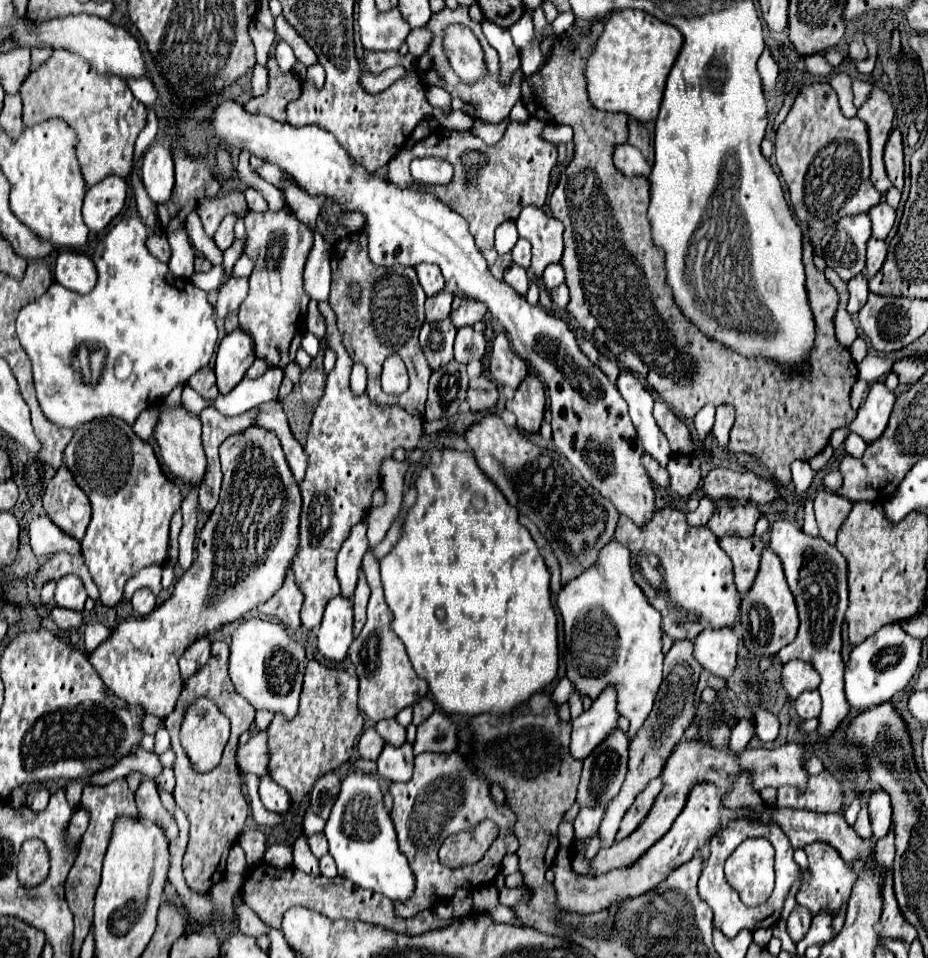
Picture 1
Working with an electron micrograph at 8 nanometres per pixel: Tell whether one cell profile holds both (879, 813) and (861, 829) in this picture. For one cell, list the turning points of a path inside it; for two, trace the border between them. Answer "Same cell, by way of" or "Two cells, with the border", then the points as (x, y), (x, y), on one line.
Two cells, with the border (866, 802), (867, 808), (869, 809), (869, 818), (872, 826), (871, 838)

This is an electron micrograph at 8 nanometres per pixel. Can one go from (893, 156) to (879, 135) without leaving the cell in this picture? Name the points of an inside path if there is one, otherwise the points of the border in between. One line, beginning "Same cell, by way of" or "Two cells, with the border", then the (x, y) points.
Two cells, with the border (893, 186), (893, 183), (887, 176), (883, 158), (886, 143), (888, 142), (888, 137), (890, 137), (890, 133), (892, 133), (894, 127)

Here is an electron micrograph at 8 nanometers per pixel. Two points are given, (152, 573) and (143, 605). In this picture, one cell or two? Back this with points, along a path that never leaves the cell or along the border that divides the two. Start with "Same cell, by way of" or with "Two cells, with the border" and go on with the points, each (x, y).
Two cells, with the border (130, 601), (132, 595), (138, 589), (144, 587), (147, 587), (148, 589), (151, 589), (153, 592), (157, 593)

